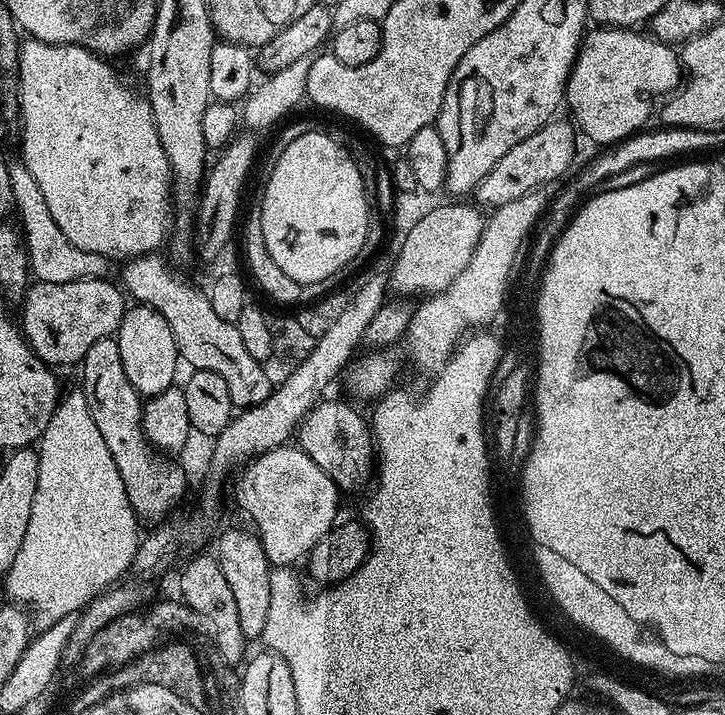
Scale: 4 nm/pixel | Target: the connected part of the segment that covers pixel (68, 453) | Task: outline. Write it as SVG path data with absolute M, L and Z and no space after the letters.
M83 391L68 392L65 396L63 393L59 397L54 414L40 435L38 451L38 490L34 490L34 506L30 506L30 522L26 525L26 538L22 538L22 550L18 550L6 580L8 592L13 596L9 597L31 610L35 623L37 620L39 627L46 629L62 618L79 613L97 595L112 588L124 571L132 568L142 531L136 511L130 506L122 474L118 474L109 448L102 442L102 433L94 423Z

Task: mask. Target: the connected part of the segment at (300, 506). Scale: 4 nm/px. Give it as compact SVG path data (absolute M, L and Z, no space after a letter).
M285 446L283 448L275 448L270 450L266 454L256 457L255 460L251 461L235 477L236 480L236 504L240 507L240 512L245 516L246 519L252 520L251 527L254 529L256 537L262 542L264 547L264 553L268 559L269 564L273 566L292 566L295 565L295 560L303 561L305 557L309 555L315 544L326 535L334 525L337 523L338 517L336 517L336 511L340 508L340 499L342 499L342 493L339 488L336 487L335 482L333 482L326 473L321 470L318 466L318 462L314 462L314 458L310 458L307 454L302 451L298 446Z

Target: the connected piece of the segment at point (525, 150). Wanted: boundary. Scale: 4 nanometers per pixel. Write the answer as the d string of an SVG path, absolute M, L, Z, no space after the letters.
M560 119L549 120L534 134L530 134L530 138L522 138L518 146L513 146L507 154L502 154L501 160L494 162L494 170L490 170L490 174L486 174L486 178L482 178L482 182L478 182L474 189L474 200L477 205L495 210L506 206L506 202L514 202L514 198L522 198L522 194L543 189L543 184L552 184L559 176L569 175L573 167L572 159L576 156L578 132L571 123L568 125Z

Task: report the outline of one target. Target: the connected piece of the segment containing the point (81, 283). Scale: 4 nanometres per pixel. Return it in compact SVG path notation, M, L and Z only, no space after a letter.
M82 278L78 281L62 282L32 282L28 285L28 291L24 293L24 302L19 309L18 323L22 329L22 335L27 340L28 345L34 350L42 363L49 366L56 364L76 364L79 365L84 359L86 350L94 346L107 336L115 337L116 331L122 326L122 318L126 311L126 296L119 287L111 284L108 278Z

